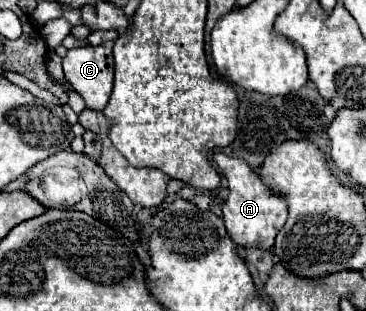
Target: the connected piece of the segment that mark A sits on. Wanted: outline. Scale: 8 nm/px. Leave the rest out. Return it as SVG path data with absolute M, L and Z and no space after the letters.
M214 153L214 163L226 175L228 189L230 189L230 197L224 201L224 207L222 207L228 235L236 245L242 245L242 247L270 249L274 245L278 231L286 223L286 217L288 217L286 201L282 199L282 195L276 195L266 183L262 183L260 175L252 171L252 167L246 165L246 161L242 161L240 157Z

